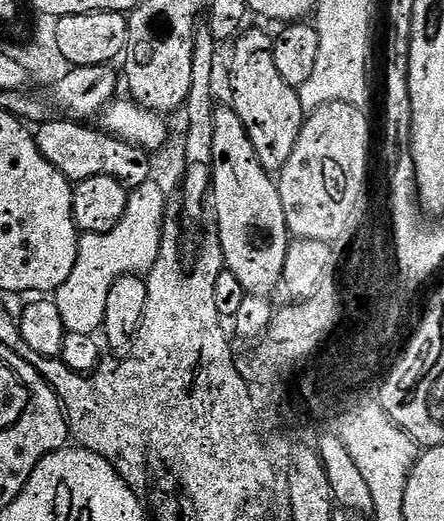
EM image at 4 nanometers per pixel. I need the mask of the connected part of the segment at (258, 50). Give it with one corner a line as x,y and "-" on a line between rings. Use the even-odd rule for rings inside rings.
248,27
235,37
231,48
231,100
237,118
253,142
253,150
267,172
277,174
289,162
293,146
303,129
305,111
297,89
289,86
281,73
277,71
277,62
273,62
274,39
266,36
259,28

